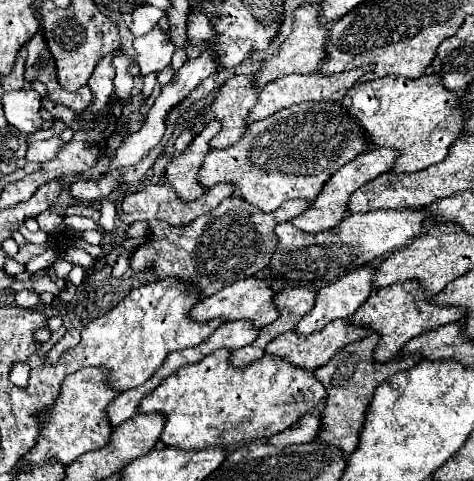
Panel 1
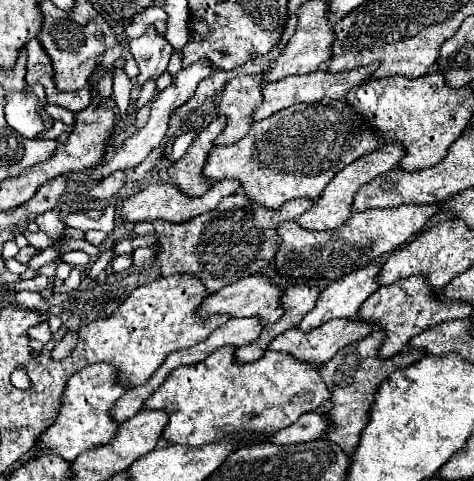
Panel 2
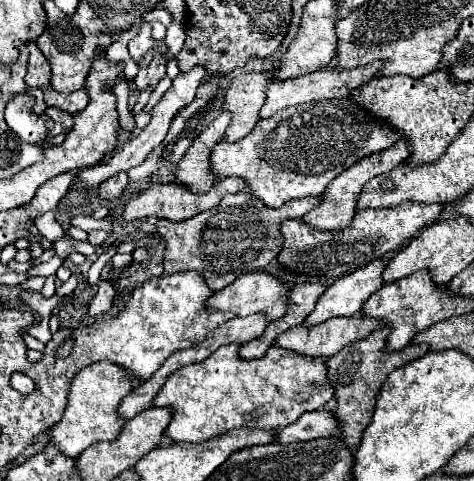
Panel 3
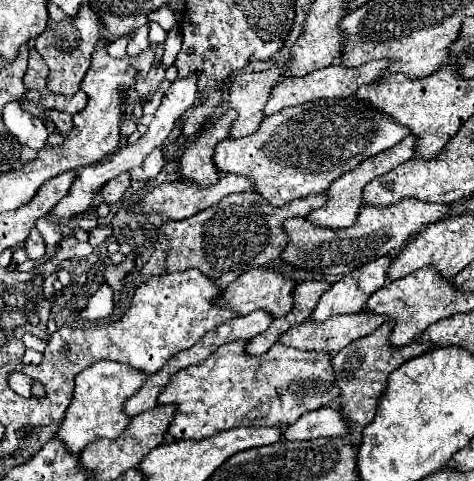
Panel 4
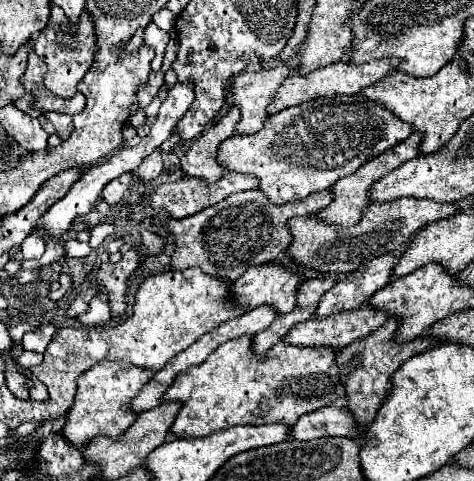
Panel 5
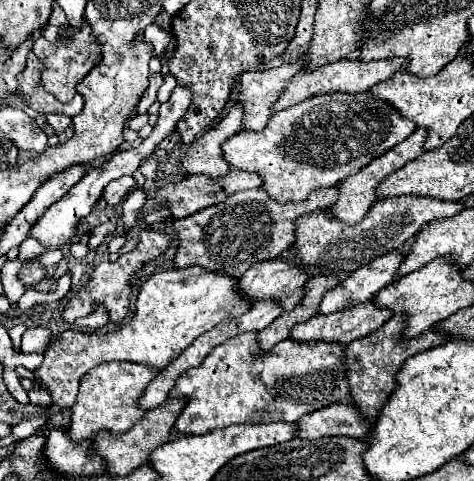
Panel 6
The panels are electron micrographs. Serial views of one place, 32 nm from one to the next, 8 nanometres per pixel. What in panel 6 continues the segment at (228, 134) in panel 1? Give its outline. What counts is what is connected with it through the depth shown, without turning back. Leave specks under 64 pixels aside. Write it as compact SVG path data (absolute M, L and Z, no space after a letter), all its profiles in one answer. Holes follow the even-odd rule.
M304 60L264 72L244 72L238 80L238 100L244 104L244 130L264 130L272 118L272 106L282 96L290 78L304 70Z

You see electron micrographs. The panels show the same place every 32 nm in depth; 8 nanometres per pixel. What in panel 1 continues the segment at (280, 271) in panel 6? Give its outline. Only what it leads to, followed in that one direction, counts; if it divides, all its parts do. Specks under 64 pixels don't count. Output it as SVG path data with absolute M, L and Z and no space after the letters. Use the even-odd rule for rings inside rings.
M244 278L238 280L226 288L222 288L220 292L204 298L200 304L194 306L194 310L190 312L190 316L198 322L208 322L212 318L226 318L226 320L252 320L258 324L258 328L272 324L272 320L276 320L280 316L276 304L274 304L276 292L260 278Z

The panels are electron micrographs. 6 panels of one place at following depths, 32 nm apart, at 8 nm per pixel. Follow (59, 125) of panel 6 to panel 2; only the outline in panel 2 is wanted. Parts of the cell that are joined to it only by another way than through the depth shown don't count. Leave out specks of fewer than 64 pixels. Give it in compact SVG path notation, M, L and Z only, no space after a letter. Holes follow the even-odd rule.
M46 104L46 106L44 106L44 110L52 116L52 120L60 120L60 122L64 122L66 126L72 126L74 114L72 114L72 112L68 112L66 108L56 108L54 104Z

